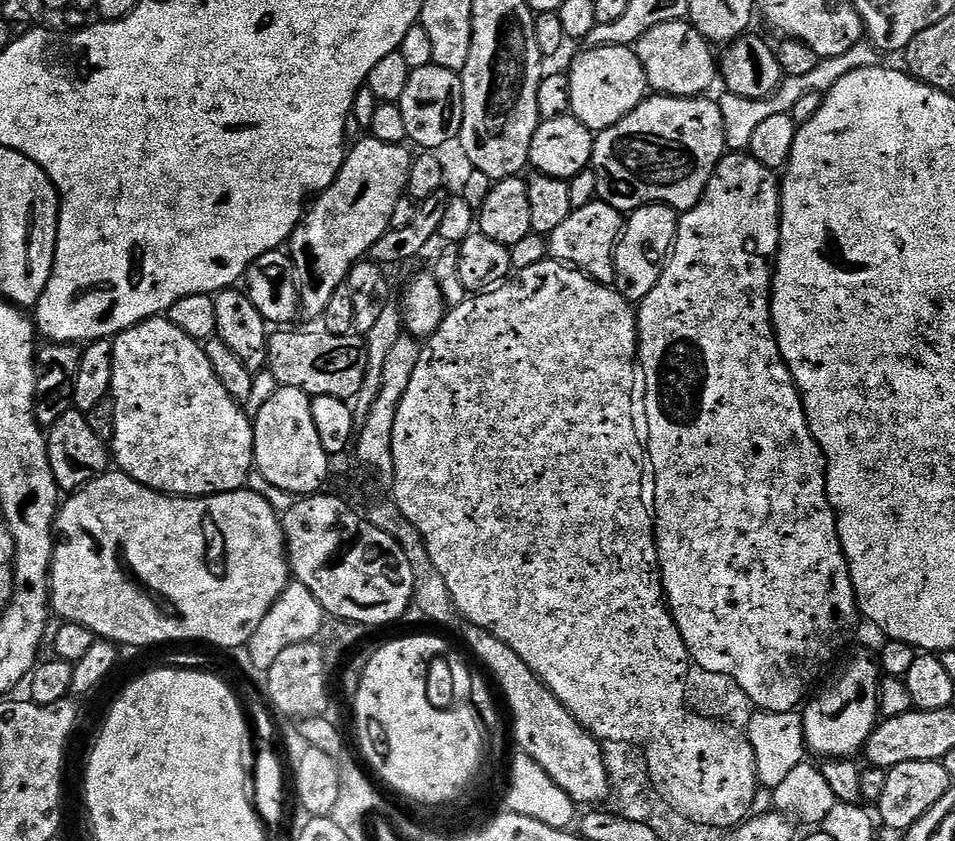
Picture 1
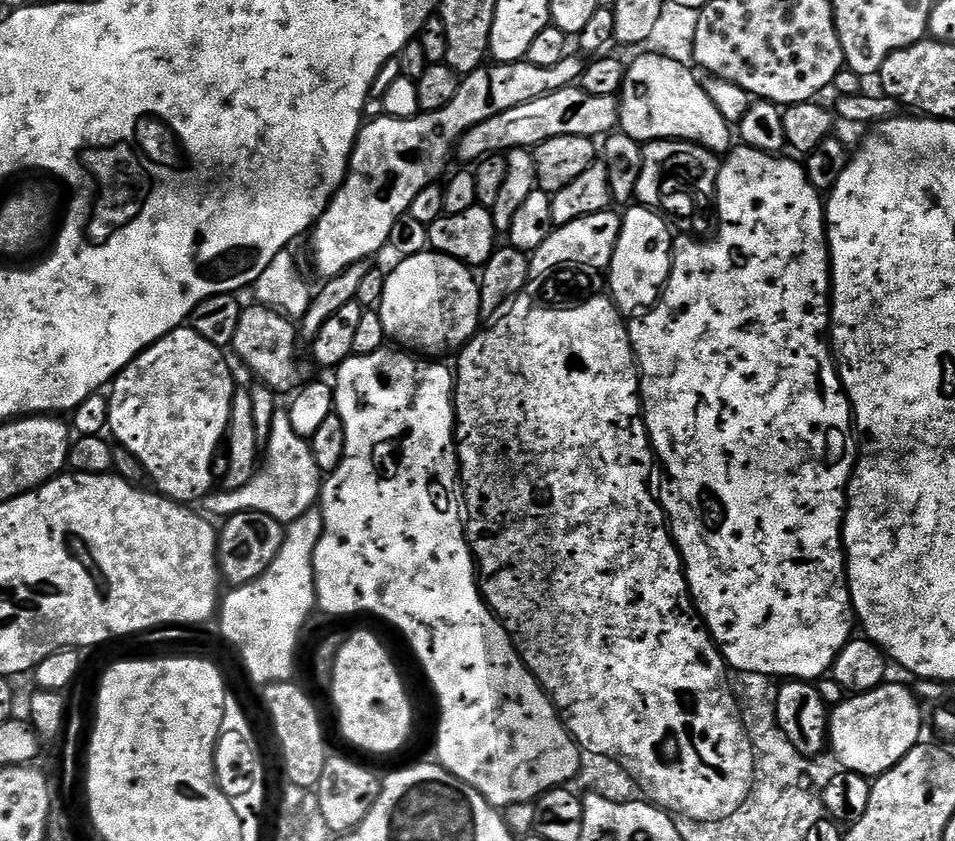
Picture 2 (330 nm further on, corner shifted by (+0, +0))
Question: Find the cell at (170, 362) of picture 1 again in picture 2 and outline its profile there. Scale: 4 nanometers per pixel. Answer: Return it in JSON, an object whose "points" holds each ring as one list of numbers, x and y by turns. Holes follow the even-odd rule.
{"points":[[181,326,134,357,110,384,107,431,110,436,112,432,111,439,142,462,148,471,148,480,156,483,154,488,159,495,177,504,188,506,193,503,191,500,203,501,214,488,212,459,219,448,221,451,228,430,232,396,238,391,238,384,232,381,232,368,224,355,221,348,214,346,214,342,206,342,206,338,191,326]]}

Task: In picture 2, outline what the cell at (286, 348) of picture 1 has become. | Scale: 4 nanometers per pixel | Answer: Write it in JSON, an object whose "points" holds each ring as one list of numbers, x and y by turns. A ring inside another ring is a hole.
{"points":[[256,303,245,308,242,318,238,318,238,330,230,348,231,351,236,351,237,358,256,375,255,379,259,383,277,394,283,394,288,391,291,393,301,383,300,368,296,365,296,344,298,345,297,325,284,313]]}

